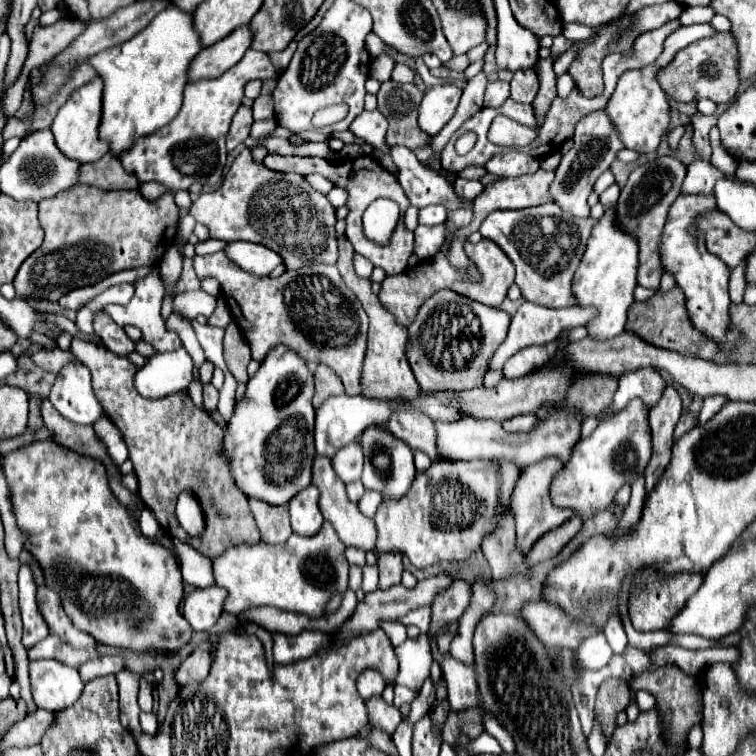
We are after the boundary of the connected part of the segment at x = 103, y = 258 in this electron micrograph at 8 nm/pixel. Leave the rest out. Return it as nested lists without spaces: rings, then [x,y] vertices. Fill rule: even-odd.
[[[76,185],[70,191],[40,201],[38,221],[46,233],[44,243],[18,269],[18,275],[14,277],[14,287],[20,299],[34,297],[58,301],[64,293],[82,285],[92,285],[116,271],[132,267],[150,267],[152,263],[156,263],[174,239],[178,207],[174,203],[172,193],[164,193],[158,201],[150,203],[142,197],[140,191],[102,191],[90,185]]]

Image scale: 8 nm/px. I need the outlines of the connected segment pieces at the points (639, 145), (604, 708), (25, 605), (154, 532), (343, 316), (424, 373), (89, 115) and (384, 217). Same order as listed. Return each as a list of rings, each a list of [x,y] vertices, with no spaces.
[[[708,23],[704,25],[692,25],[692,27],[680,27],[676,29],[674,33],[670,33],[664,41],[664,51],[662,55],[648,67],[644,69],[628,69],[624,71],[624,75],[620,75],[618,79],[618,85],[616,85],[616,91],[606,107],[606,113],[610,115],[610,119],[614,121],[618,133],[620,133],[620,139],[622,143],[628,147],[628,149],[634,149],[638,153],[652,153],[658,149],[662,137],[666,135],[668,131],[668,121],[670,121],[670,105],[666,101],[666,93],[662,91],[662,87],[658,85],[656,77],[658,73],[670,65],[672,57],[682,51],[684,47],[688,47],[690,43],[702,39],[702,37],[708,37],[708,35],[714,35],[716,29],[710,27]]]
[[[608,679],[600,685],[596,695],[596,719],[602,725],[606,743],[610,743],[612,731],[616,729],[616,715],[624,711],[630,703],[630,687],[622,679]]]
[[[30,565],[20,567],[18,585],[20,585],[20,611],[22,611],[22,621],[24,621],[22,643],[26,649],[30,649],[32,645],[42,641],[50,633],[48,625],[36,605],[36,583],[34,583]]]
[[[145,508],[140,513],[139,524],[142,533],[147,537],[153,538],[158,535],[166,535],[157,522],[154,514],[148,508]]]
[[[222,251],[204,257],[194,255],[192,261],[200,279],[210,275],[220,281],[222,295],[250,345],[254,361],[262,361],[272,347],[284,343],[306,361],[318,361],[332,367],[342,379],[348,395],[362,395],[360,377],[368,339],[368,315],[356,295],[348,291],[336,267],[312,265],[302,267],[300,273],[286,271],[278,279],[258,279],[244,273],[232,261],[228,263]]]
[[[438,291],[418,311],[416,321],[408,327],[410,341],[406,355],[416,381],[424,391],[466,391],[482,385],[488,363],[500,343],[506,339],[510,315],[454,291]]]
[[[98,75],[96,79],[92,79],[90,83],[86,83],[84,87],[76,89],[68,101],[60,107],[54,123],[52,123],[52,133],[54,139],[58,143],[58,149],[68,155],[70,159],[76,159],[80,163],[90,163],[100,159],[102,155],[106,155],[110,151],[108,141],[100,139],[98,135],[98,127],[100,127],[100,117],[102,117],[102,89],[104,89],[104,81]]]
[[[376,199],[364,211],[364,235],[380,247],[390,243],[392,231],[399,221],[400,209],[393,202],[390,199]]]

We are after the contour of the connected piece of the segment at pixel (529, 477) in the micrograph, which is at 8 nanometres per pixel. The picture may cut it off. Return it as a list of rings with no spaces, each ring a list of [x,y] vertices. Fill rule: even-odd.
[[[548,457],[548,459],[542,459],[540,463],[534,463],[534,465],[526,467],[522,471],[520,479],[518,479],[518,485],[512,493],[512,511],[516,515],[516,543],[518,543],[520,551],[530,551],[530,547],[534,545],[534,541],[540,535],[548,533],[550,529],[556,529],[556,527],[564,525],[574,515],[572,509],[556,507],[550,499],[550,483],[556,477],[556,471],[560,471],[560,467],[562,467],[560,459]],[[520,521],[524,521],[524,533],[522,535],[518,533],[518,523]]]

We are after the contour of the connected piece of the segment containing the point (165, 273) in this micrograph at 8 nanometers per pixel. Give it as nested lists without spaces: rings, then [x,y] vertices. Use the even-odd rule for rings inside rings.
[[[172,251],[170,255],[166,255],[160,263],[160,273],[164,277],[164,285],[166,285],[166,297],[162,303],[162,317],[168,319],[172,313],[172,301],[174,301],[174,285],[180,281],[180,271],[182,271],[182,259],[180,255],[176,255],[176,251]]]

